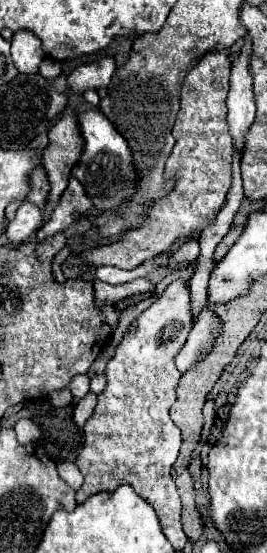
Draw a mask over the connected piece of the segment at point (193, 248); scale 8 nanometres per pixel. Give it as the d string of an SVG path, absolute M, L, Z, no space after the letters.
M191 239L191 241L185 241L171 257L169 257L169 265L189 265L193 263L195 259L199 257L199 241L197 239Z

